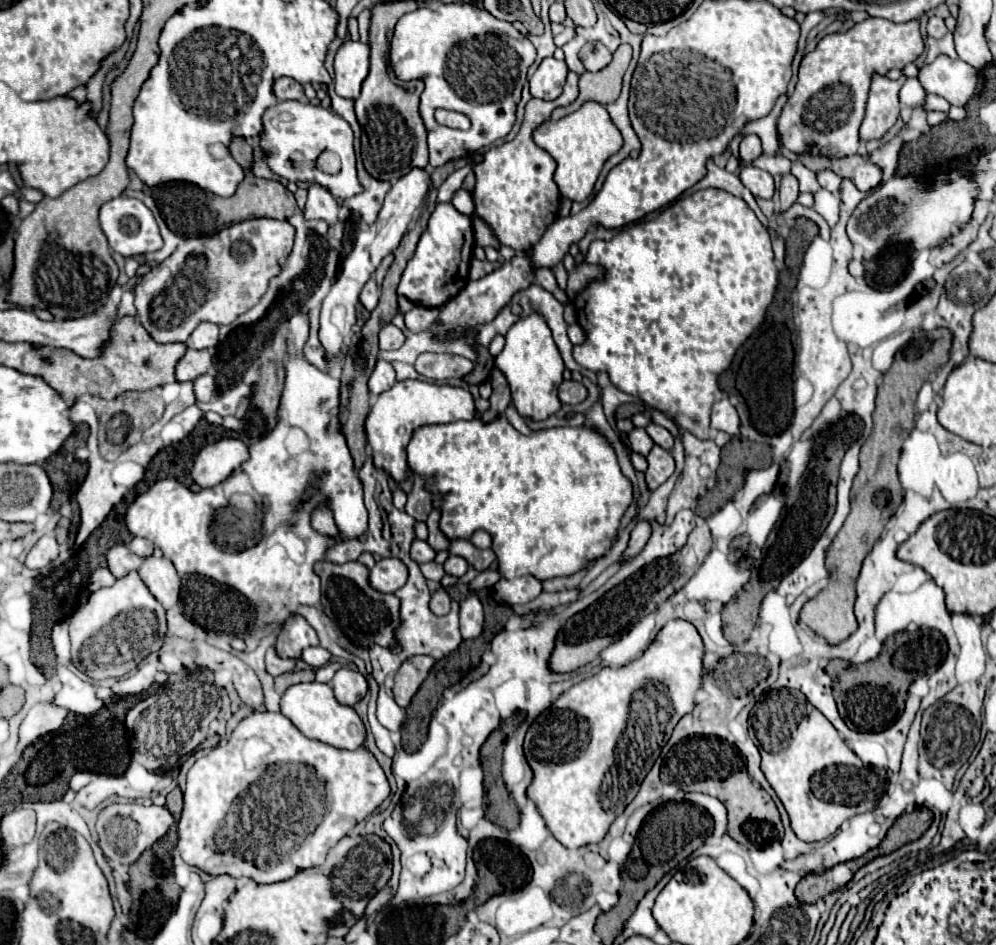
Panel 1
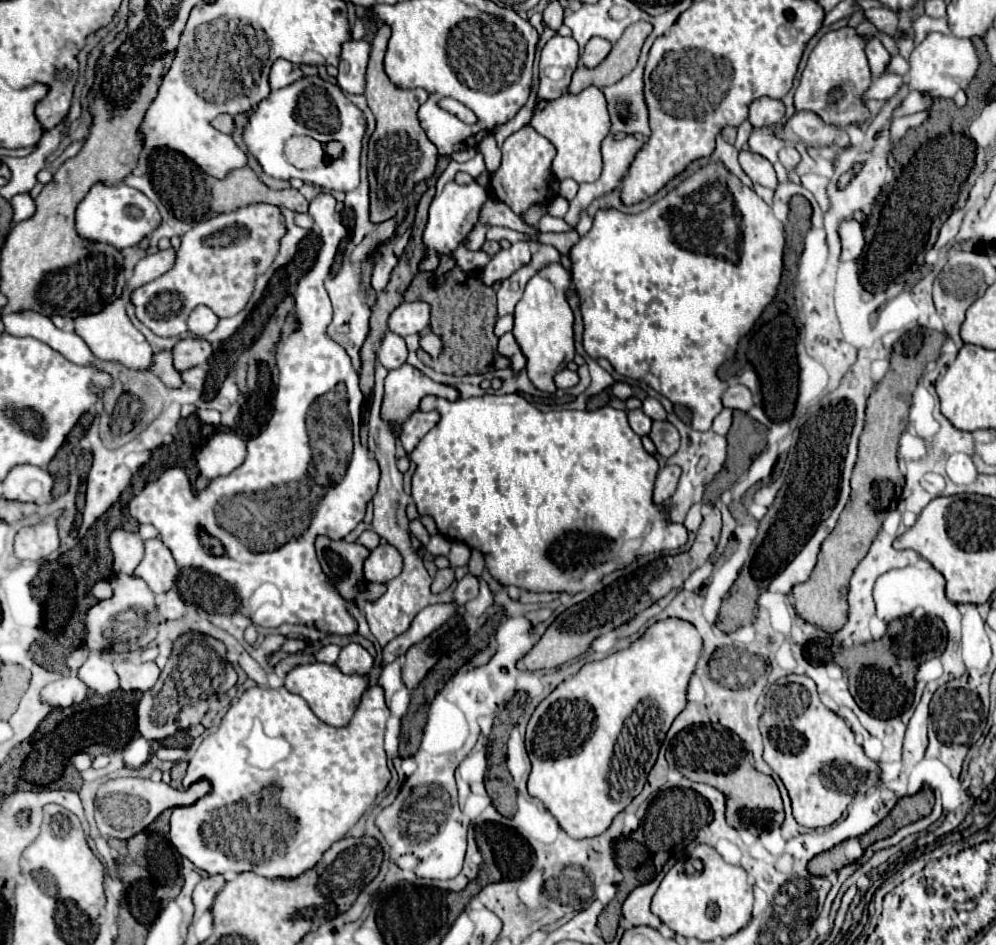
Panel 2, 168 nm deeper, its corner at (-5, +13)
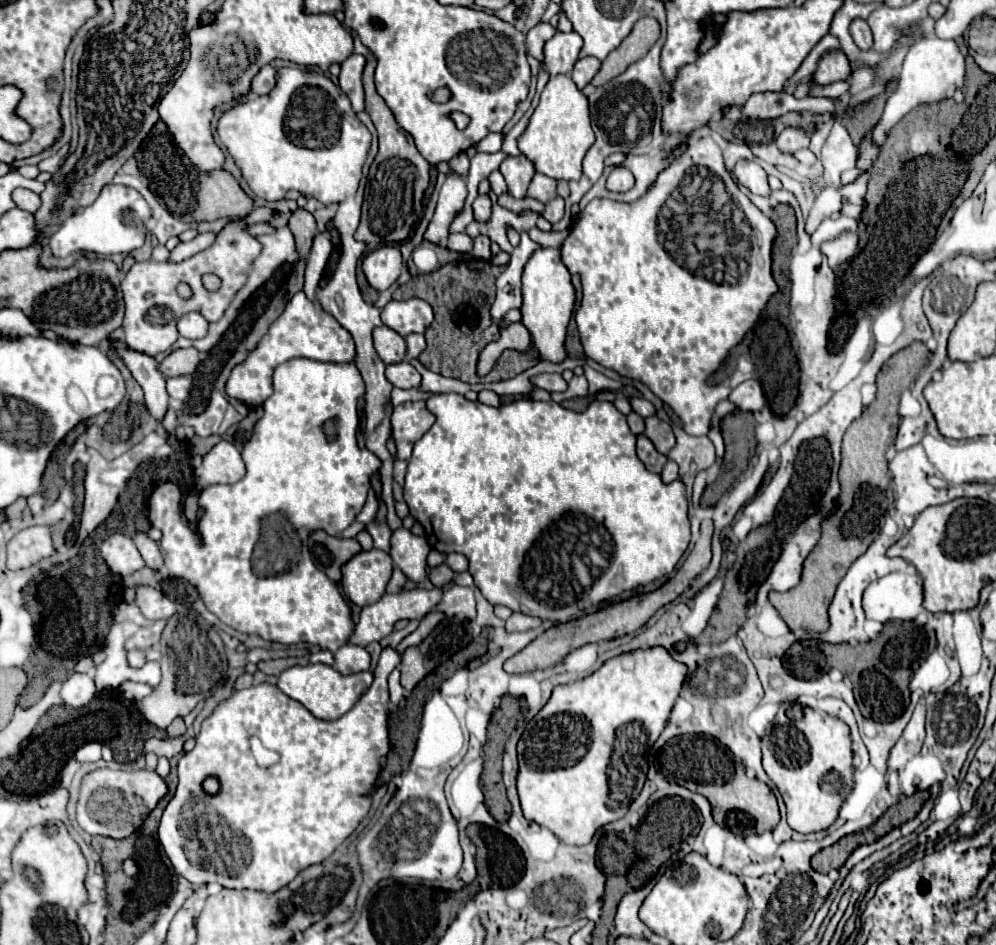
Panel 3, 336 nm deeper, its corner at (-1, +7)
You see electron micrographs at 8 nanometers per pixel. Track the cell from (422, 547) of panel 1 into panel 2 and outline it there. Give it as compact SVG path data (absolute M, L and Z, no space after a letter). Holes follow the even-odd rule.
M416 519L416 521L412 521L410 523L410 531L412 531L412 535L422 543L422 545L426 545L428 543L428 539L430 539L430 535L428 535L428 531L424 529L424 525Z

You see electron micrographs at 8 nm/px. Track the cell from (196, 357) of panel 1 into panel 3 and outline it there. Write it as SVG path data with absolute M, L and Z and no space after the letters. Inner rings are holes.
M178 349L178 351L172 351L160 365L160 373L164 377L178 377L178 375L190 375L196 371L200 359L198 359L198 353L196 349Z

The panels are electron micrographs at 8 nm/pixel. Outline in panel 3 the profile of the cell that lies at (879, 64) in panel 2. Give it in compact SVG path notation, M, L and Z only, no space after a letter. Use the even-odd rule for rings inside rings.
M854 19L850 23L850 35L860 49L870 49L872 47L872 31L870 31L870 27L864 19Z

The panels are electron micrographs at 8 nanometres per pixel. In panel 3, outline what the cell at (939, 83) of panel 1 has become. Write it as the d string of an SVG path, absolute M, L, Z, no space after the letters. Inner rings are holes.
M922 37L918 39L906 53L904 65L900 71L900 83L898 89L892 93L892 97L886 101L882 119L876 123L872 131L872 145L882 147L886 141L888 131L916 105L920 103L934 103L942 101L954 95L956 89L960 89L964 83L964 57L954 41L944 41L938 37Z

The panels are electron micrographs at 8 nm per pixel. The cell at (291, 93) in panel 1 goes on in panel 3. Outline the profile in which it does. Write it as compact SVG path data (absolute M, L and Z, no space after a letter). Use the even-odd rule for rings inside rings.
M264 65L258 75L252 79L250 83L250 93L256 93L256 95L264 95L264 93L270 93L276 85L276 69L270 67L270 65Z

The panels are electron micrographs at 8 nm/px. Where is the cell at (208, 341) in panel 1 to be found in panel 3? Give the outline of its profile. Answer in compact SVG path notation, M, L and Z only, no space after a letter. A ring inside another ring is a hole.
M186 313L178 321L178 331L186 339L202 339L208 333L208 321L200 313Z

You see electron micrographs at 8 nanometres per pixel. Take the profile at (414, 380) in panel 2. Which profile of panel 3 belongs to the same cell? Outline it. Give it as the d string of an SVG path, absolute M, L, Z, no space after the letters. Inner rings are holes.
M408 361L390 363L386 367L386 377L394 387L400 387L400 389L412 389L420 385L420 373Z

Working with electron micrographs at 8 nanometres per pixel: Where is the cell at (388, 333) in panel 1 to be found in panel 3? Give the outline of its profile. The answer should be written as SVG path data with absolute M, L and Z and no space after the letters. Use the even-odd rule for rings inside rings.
M406 299L390 301L382 309L382 323L396 329L402 337L410 333L424 333L426 327L434 321L432 307L424 299Z

